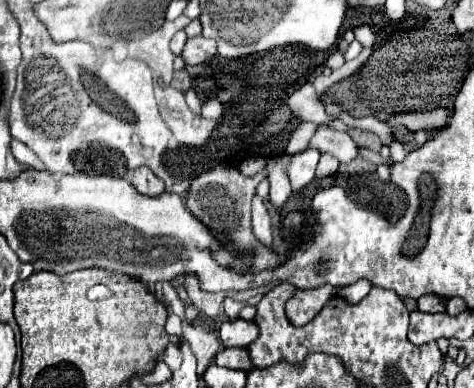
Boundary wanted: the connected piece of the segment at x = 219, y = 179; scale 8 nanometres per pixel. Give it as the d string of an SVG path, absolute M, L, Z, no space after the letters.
M217 166L209 172L199 174L185 196L185 206L187 210L203 224L207 226L207 230L215 236L215 240L219 242L219 250L213 252L213 258L219 264L229 264L231 268L235 268L237 272L243 274L255 274L255 272L263 272L263 270L273 270L279 266L281 258L277 256L275 250L263 246L251 228L251 198L255 194L257 184L267 176L267 170L263 170L259 176L243 176L239 170L235 168L227 168L227 166Z

